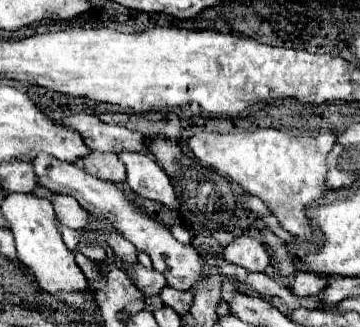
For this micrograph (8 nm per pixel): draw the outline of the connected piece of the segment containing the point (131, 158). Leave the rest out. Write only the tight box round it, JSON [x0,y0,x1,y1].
[118,150,178,208]

